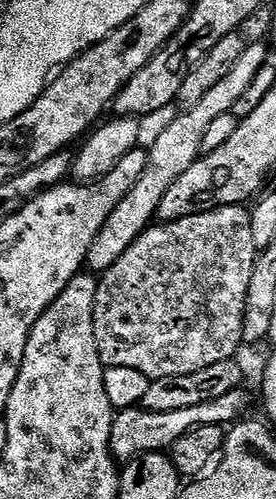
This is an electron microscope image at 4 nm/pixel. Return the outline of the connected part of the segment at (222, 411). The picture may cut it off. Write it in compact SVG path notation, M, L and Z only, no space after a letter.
M237 391L230 395L222 395L219 399L210 399L210 403L202 403L198 407L182 407L182 411L145 411L140 407L121 409L112 418L112 455L117 462L127 463L144 453L159 453L171 450L172 445L178 443L178 439L182 439L182 435L186 435L203 425L231 426L237 420L236 412L244 405L242 394L243 392Z

